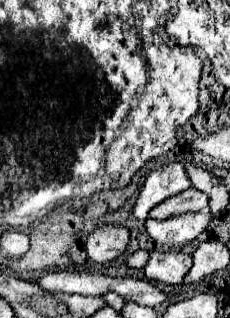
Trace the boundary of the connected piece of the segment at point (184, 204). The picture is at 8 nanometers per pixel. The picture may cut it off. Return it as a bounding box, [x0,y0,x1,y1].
[149,188,207,220]

